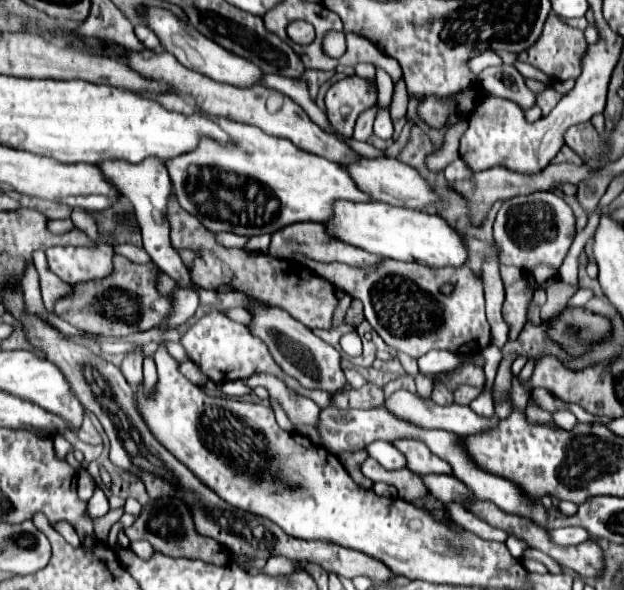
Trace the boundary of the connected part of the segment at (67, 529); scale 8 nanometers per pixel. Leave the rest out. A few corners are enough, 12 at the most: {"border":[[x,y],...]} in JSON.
{"border":[[57,523],[61,533],[69,545],[79,547],[79,537],[69,523]]}

